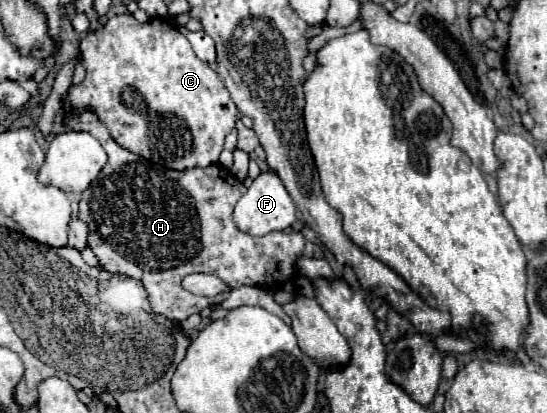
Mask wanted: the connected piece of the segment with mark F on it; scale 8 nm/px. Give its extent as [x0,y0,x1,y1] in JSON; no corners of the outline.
[233,171,297,235]

